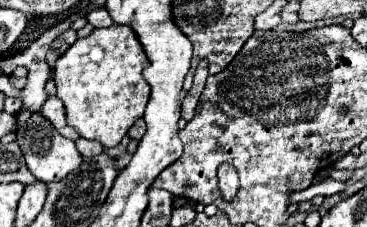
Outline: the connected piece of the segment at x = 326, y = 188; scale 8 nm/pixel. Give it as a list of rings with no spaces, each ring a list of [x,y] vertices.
[[[322,180],[322,182],[312,184],[310,188],[306,188],[306,190],[302,190],[302,192],[294,192],[294,194],[290,194],[290,204],[298,204],[298,202],[304,202],[304,200],[310,200],[310,198],[314,198],[314,196],[318,196],[318,194],[322,194],[322,196],[338,194],[338,192],[342,192],[344,188],[346,188],[344,182]]]

